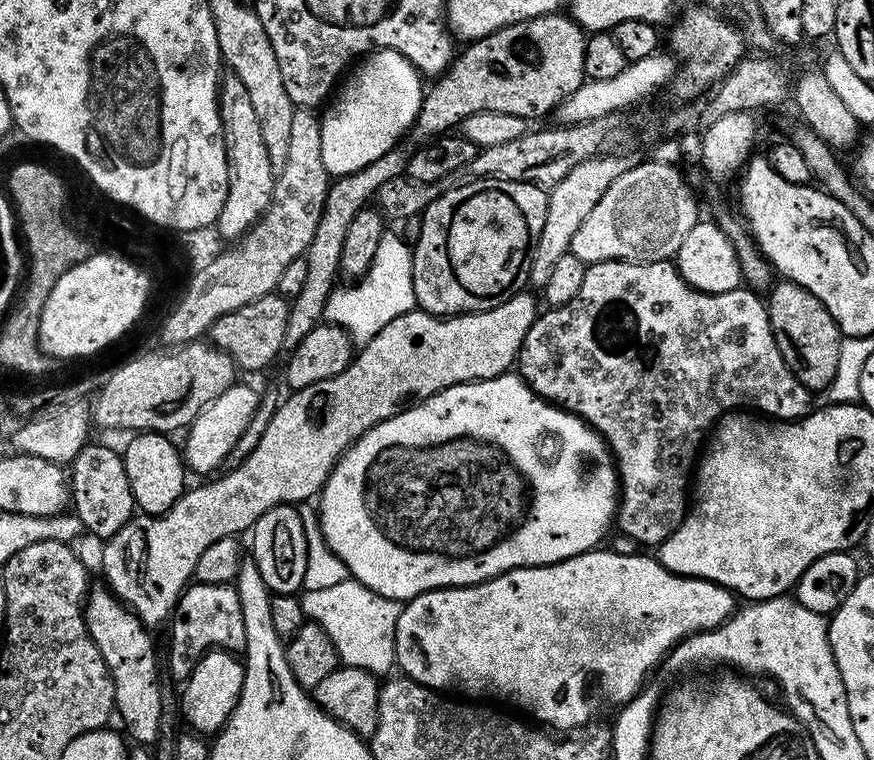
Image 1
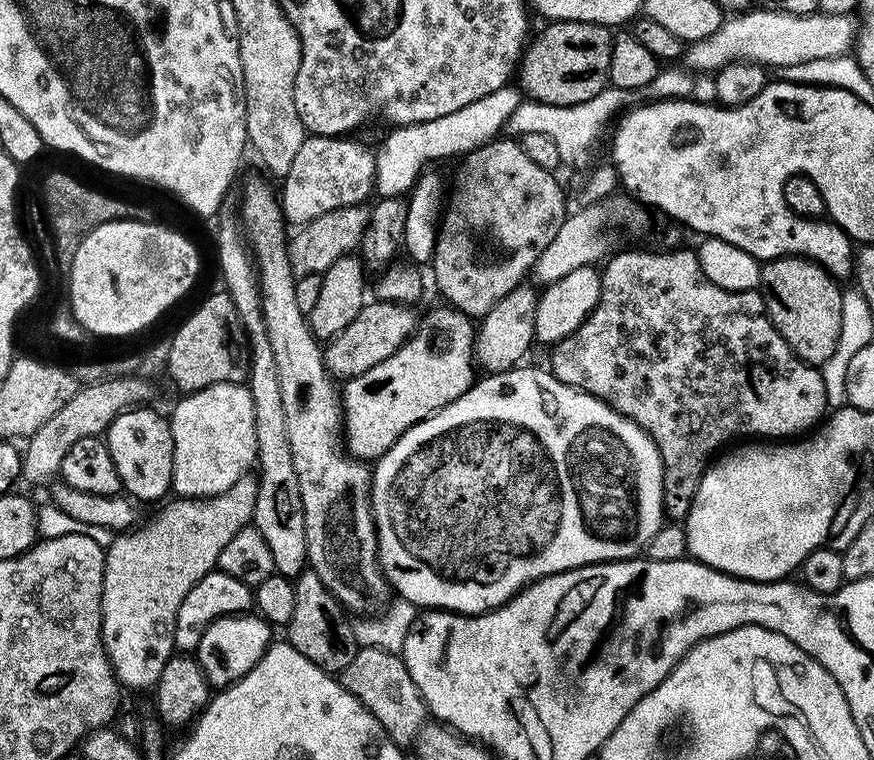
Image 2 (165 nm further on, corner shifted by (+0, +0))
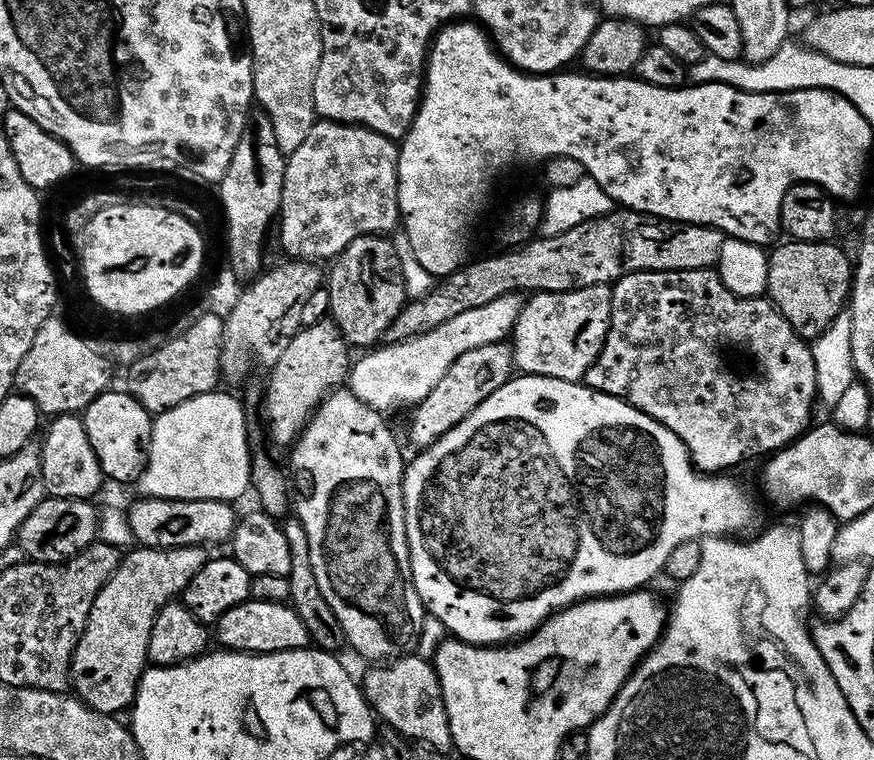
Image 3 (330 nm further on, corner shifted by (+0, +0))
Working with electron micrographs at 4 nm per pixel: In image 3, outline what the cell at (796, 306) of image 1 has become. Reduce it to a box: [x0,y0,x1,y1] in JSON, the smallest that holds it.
[767,239,854,341]

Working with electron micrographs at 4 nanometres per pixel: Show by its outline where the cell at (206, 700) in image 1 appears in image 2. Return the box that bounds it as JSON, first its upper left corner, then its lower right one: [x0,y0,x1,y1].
[194,614,274,690]

